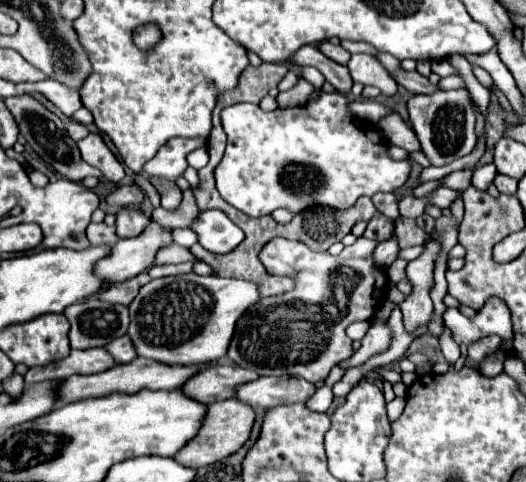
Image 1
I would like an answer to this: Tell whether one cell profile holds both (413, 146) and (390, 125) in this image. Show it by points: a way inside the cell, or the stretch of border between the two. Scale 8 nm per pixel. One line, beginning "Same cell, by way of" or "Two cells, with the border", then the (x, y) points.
Same cell, by way of (404, 133)

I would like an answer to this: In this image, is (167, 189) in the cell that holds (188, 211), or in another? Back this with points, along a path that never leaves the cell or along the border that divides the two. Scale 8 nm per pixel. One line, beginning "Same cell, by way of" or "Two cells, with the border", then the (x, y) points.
Two cells, with the border (161, 206), (163, 208), (166, 208), (167, 210), (174, 210), (175, 208), (178, 208), (180, 206), (183, 193)

